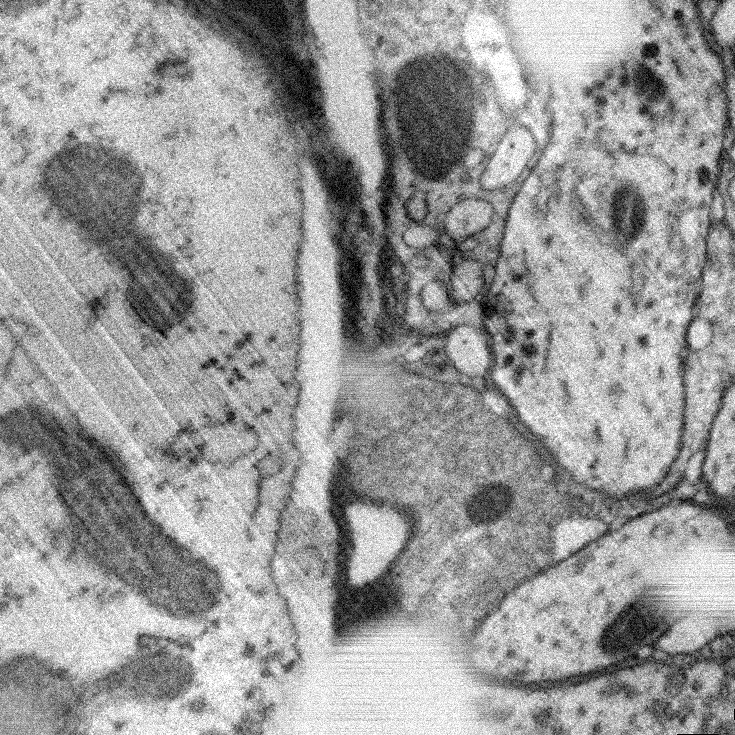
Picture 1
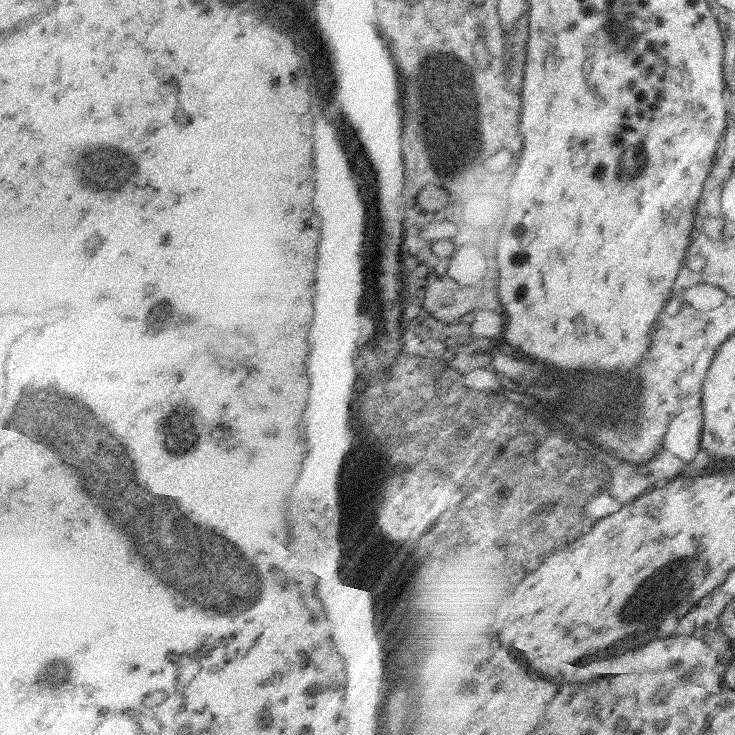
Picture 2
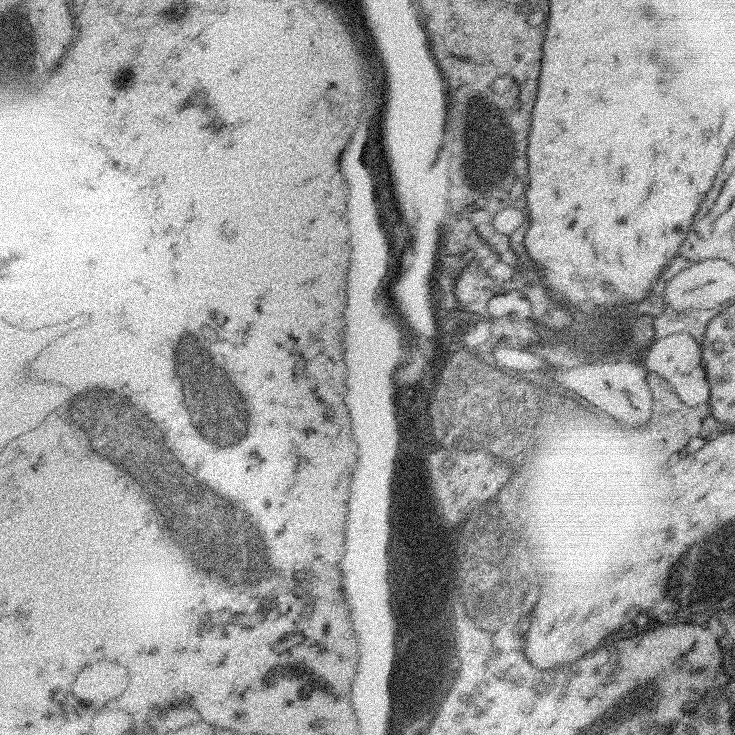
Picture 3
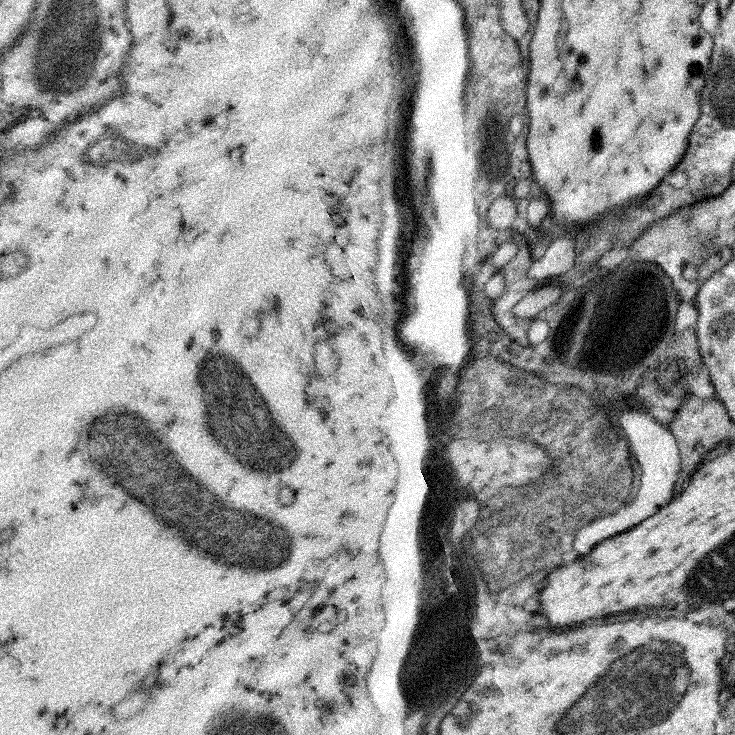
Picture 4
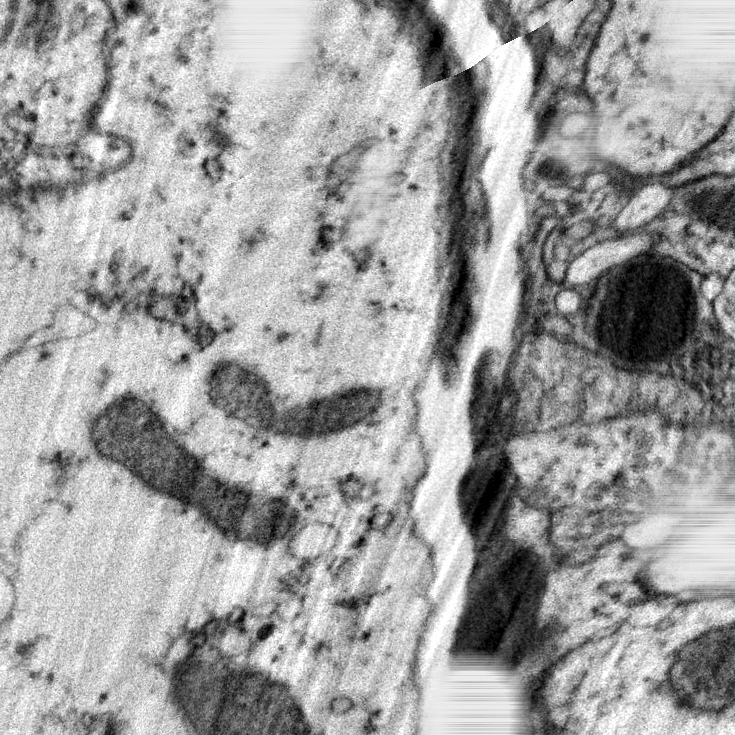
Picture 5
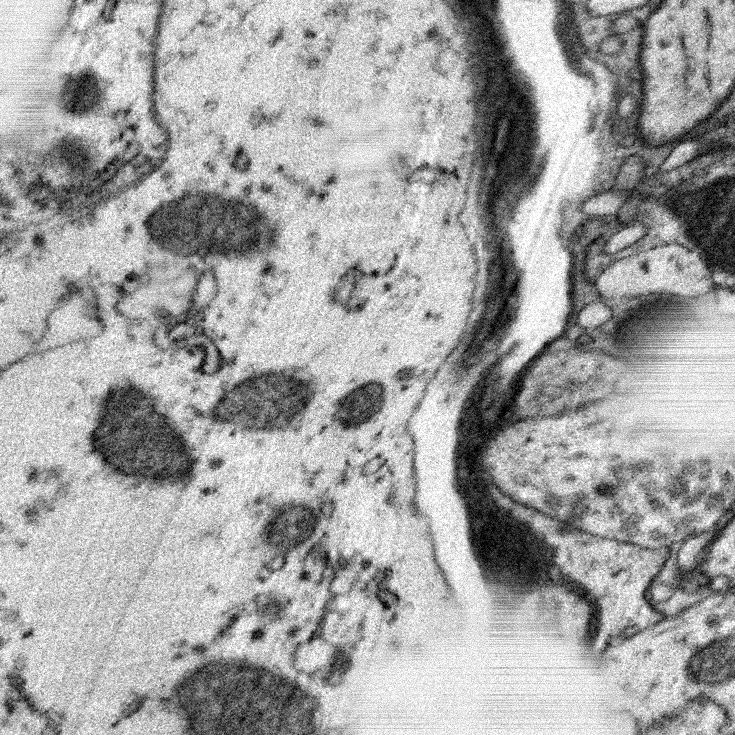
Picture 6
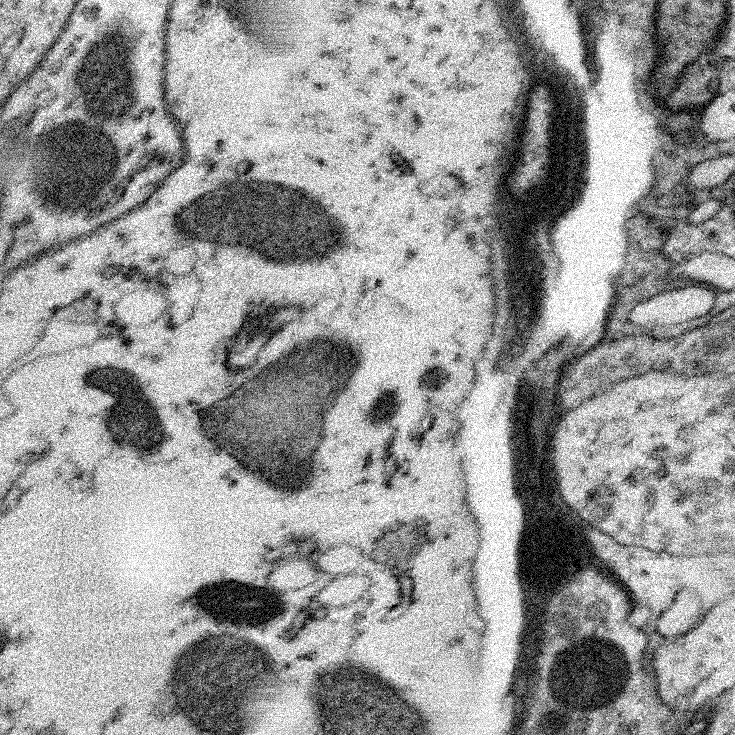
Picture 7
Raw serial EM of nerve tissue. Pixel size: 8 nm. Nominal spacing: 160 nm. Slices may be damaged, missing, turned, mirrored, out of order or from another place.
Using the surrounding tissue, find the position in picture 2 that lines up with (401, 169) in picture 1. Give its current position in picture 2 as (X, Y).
(386, 164)

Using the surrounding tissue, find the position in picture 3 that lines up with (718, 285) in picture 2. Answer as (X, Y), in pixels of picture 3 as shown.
(721, 286)

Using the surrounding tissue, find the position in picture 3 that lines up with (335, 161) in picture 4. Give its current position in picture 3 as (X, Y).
(340, 171)

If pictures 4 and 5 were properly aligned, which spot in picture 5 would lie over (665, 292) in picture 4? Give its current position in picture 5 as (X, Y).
(676, 290)

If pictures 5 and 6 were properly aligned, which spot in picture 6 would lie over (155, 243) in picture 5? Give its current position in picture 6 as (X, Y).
(159, 248)

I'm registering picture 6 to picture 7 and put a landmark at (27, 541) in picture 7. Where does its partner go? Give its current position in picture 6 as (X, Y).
(29, 560)

